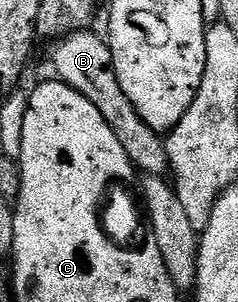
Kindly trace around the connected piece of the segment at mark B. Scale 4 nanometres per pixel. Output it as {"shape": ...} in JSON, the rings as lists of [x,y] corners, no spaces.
{"shape":[[[91,29],[79,30],[73,34],[65,34],[55,43],[52,50],[52,66],[56,69],[55,77],[70,88],[74,88],[98,112],[102,112],[102,120],[114,128],[114,136],[126,148],[126,156],[130,156],[133,166],[144,176],[164,176],[169,173],[168,148],[165,139],[138,116],[134,104],[122,92],[122,84],[118,84],[118,76],[114,72],[112,50],[103,37],[92,34]]]}

